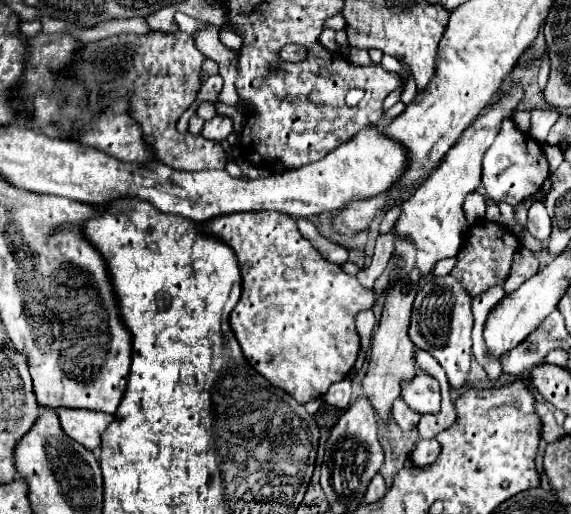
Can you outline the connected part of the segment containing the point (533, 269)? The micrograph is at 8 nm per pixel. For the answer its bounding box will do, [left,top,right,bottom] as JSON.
[504,249,540,289]

